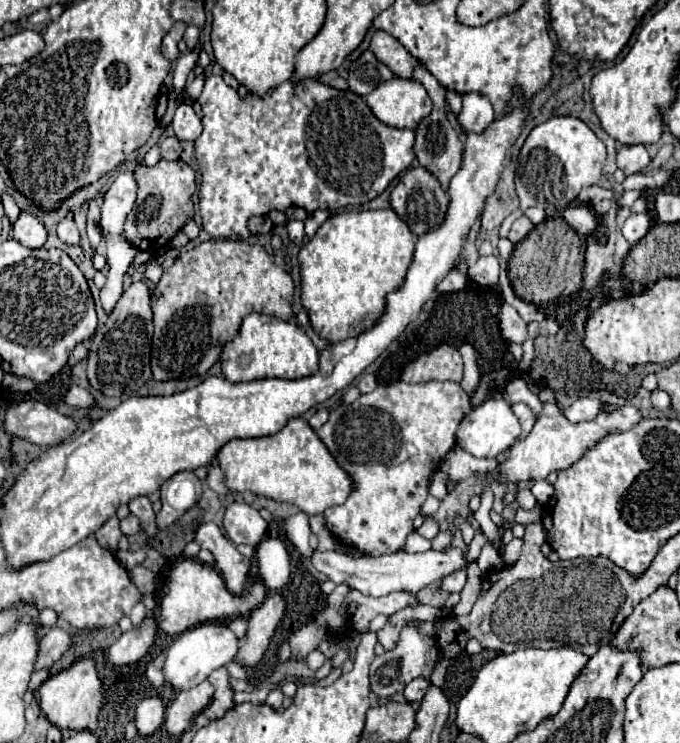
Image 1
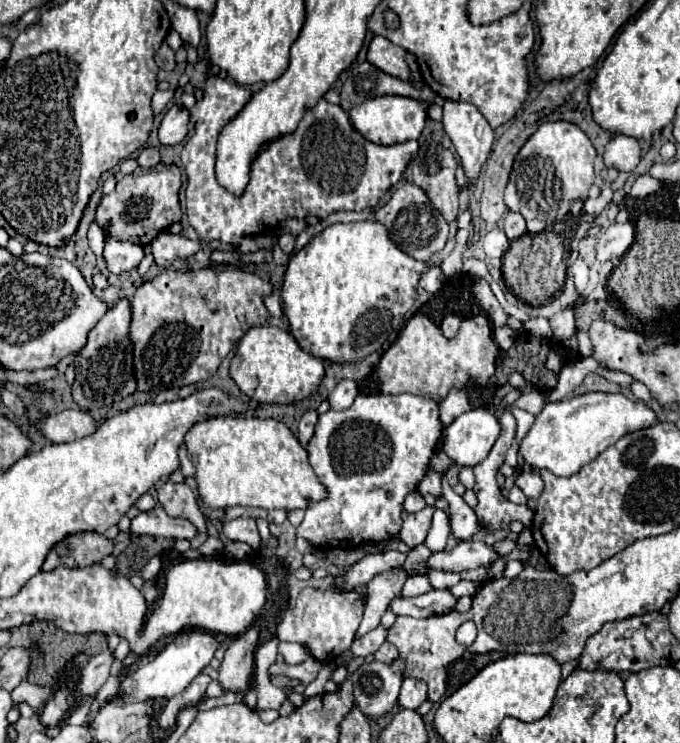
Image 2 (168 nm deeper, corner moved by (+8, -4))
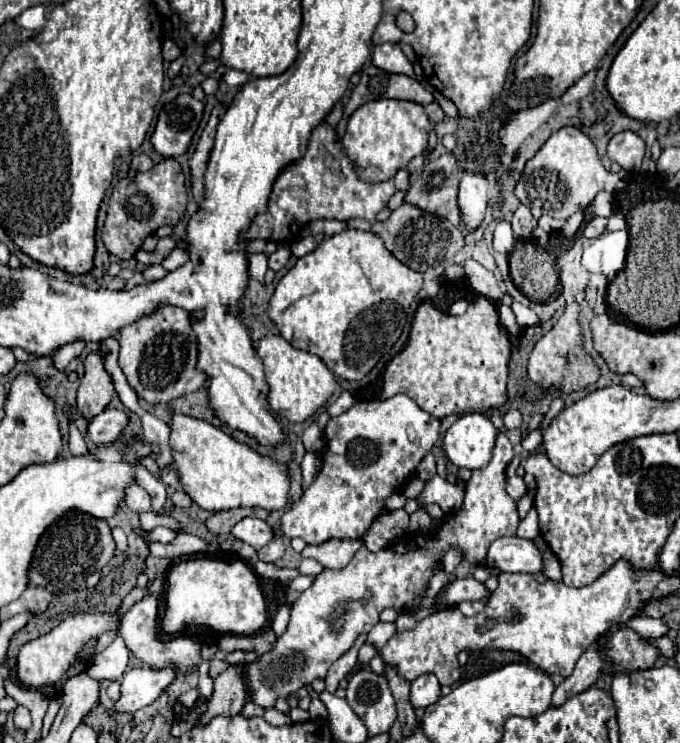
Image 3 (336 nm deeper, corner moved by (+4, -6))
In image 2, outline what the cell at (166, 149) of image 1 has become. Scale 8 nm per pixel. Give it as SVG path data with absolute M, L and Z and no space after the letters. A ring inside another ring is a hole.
M146 147L138 153L136 161L140 167L154 167L160 161L160 151L156 147Z

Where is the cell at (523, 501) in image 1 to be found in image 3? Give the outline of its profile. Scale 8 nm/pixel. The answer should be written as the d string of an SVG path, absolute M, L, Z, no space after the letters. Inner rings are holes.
M514 475L514 477L510 477L508 479L508 495L514 499L514 501L520 501L524 495L526 495L526 483L524 483L524 479L522 477L518 477L518 475Z

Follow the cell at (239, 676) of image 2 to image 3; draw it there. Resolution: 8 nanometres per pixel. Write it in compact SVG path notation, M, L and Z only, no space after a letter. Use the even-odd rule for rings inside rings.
M230 665L224 673L220 673L214 679L214 693L206 703L208 709L204 711L200 723L208 723L216 715L238 715L248 701L248 689L244 681L244 673L236 665Z

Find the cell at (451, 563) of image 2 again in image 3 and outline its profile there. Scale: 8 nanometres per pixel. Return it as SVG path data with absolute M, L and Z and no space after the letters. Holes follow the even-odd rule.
M500 537L488 547L486 565L506 573L538 573L542 557L530 539Z

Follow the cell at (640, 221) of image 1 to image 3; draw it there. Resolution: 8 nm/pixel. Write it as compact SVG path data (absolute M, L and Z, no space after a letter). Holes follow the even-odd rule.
M606 231L600 237L592 239L590 245L584 249L582 265L590 273L604 273L612 279L614 275L618 275L618 271L624 269L628 243L628 231Z

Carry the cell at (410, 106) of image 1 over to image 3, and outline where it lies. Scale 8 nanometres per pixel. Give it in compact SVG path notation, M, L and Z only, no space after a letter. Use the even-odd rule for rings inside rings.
M378 99L364 103L350 115L342 143L350 159L356 161L358 175L370 179L370 183L380 183L382 179L390 179L390 175L400 167L408 165L410 159L426 151L430 131L432 123L422 105L398 99Z

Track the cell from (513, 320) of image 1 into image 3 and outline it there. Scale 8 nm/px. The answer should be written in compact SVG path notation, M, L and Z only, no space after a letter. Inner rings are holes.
M468 259L468 261L464 263L464 273L466 273L468 281L470 281L470 287L472 287L478 295L482 295L482 297L490 299L492 303L500 305L502 291L500 291L500 287L498 287L498 281L496 281L496 277L494 277L492 271L484 269L478 261Z

